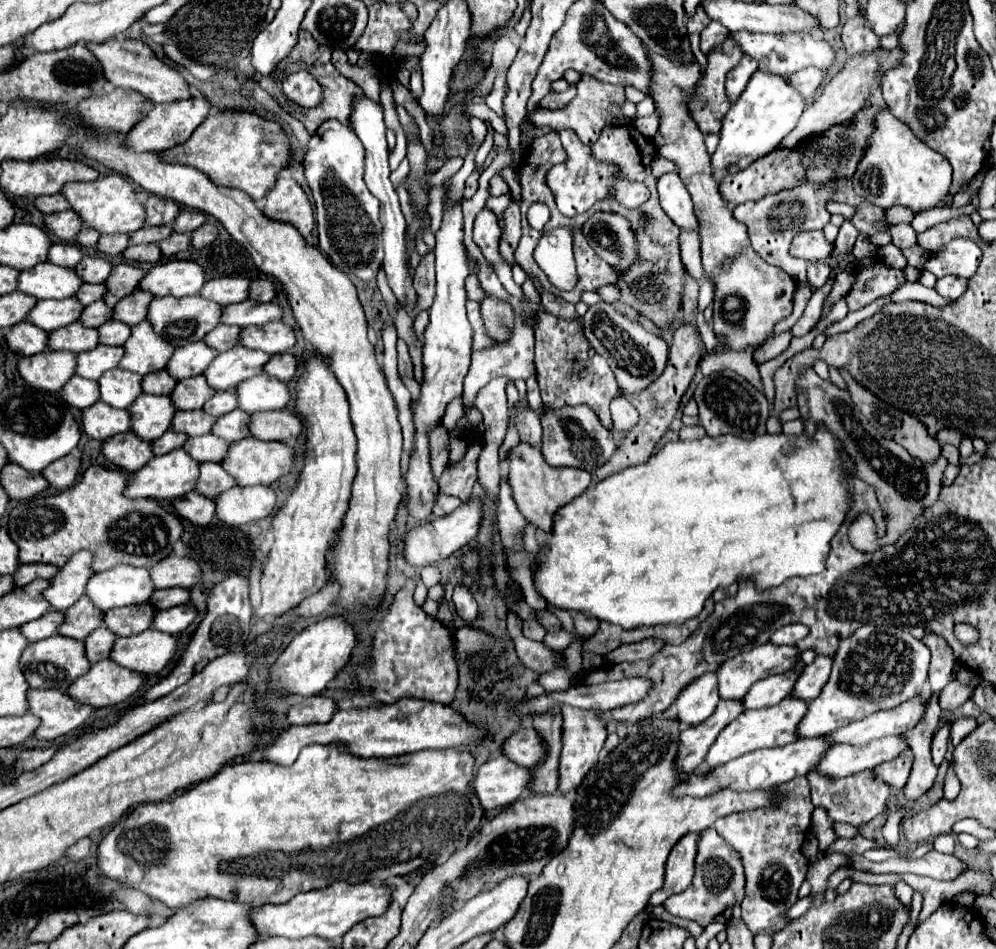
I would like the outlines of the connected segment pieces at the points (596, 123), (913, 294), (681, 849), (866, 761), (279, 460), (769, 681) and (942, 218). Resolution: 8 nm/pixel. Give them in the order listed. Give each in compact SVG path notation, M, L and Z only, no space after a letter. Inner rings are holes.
M582 77L580 85L578 85L578 93L568 106L553 111L539 108L531 114L527 113L525 118L536 125L550 125L554 129L574 129L582 143L594 145L600 131L604 129L604 125L630 123L630 119L626 119L622 113L624 101L626 101L624 85L608 85L608 83L596 81L592 77L586 77L586 81L584 81L584 77Z
M918 281L916 283L906 283L906 285L900 285L892 295L892 301L924 301L924 303L930 303L930 305L938 305L938 307L944 307L948 305L950 301L940 297L934 289L928 289L924 285L920 285Z
M688 833L674 845L674 849L670 851L668 861L666 861L664 887L654 891L650 897L652 907L662 905L670 895L682 893L692 883L694 859L698 853L698 841L700 841L698 833Z
M882 737L868 745L834 745L814 771L828 777L846 777L892 761L898 753L904 753L904 749L908 749L908 743L902 737Z
M244 437L236 443L230 445L224 461L220 463L224 467L224 471L234 477L238 487L248 487L248 485L270 485L276 479L280 479L282 475L286 475L290 471L290 463L292 463L292 449L284 447L278 441L258 441L254 437Z
M794 667L788 673L778 673L772 677L766 677L764 681L756 681L748 695L742 699L746 709L762 709L780 703L784 697L792 693L792 685L796 683L796 677L802 673L802 669Z
M970 203L960 207L960 209L948 209L947 207L934 207L927 209L915 215L911 226L917 233L921 233L931 228L932 226L955 219L956 217L966 214L971 215L976 211L976 208Z

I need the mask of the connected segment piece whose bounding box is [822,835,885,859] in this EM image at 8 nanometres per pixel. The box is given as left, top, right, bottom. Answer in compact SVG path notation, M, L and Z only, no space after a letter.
M858 835L852 839L838 838L822 853L822 857L824 857L824 855L832 855L832 853L836 853L836 851L841 851L840 853L845 854L850 859L846 852L858 852L862 854L868 849L879 849L880 847L885 847L885 845L875 840L867 839L862 835Z

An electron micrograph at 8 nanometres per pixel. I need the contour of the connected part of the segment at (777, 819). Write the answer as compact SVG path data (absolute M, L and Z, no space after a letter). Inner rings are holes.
M796 777L790 783L780 785L778 789L778 807L732 813L720 817L714 823L718 835L724 837L742 857L746 871L746 897L740 903L740 907L742 921L748 925L752 933L760 933L764 929L778 931L786 925L786 921L780 919L780 913L784 913L796 903L800 883L804 881L808 869L808 861L800 851L814 811L808 781L806 777Z

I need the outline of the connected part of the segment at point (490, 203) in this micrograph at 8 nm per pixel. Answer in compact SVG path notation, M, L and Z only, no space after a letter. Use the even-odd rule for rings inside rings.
M508 193L502 195L502 197L492 197L492 199L486 201L486 209L490 209L492 213L496 213L498 225L500 225L502 231L504 231L504 217L502 217L502 213L506 211L508 205L510 205L510 195L508 195Z

